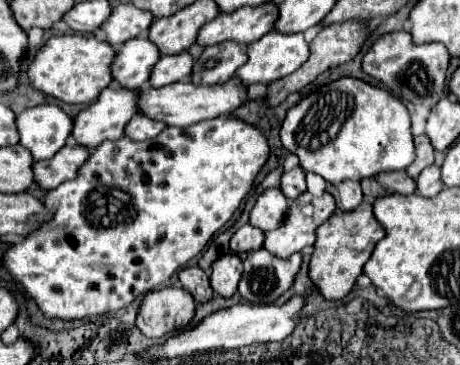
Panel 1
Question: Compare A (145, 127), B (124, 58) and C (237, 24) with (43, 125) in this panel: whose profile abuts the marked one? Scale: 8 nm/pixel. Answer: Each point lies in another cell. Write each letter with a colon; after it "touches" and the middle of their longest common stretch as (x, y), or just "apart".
A: apart
B: apart
C: apart

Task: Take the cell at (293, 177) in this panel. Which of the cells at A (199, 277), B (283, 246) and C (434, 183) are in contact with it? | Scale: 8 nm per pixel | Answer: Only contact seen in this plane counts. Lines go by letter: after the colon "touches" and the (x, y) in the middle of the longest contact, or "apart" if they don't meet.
A: apart
B: touches (298, 196)
C: apart

